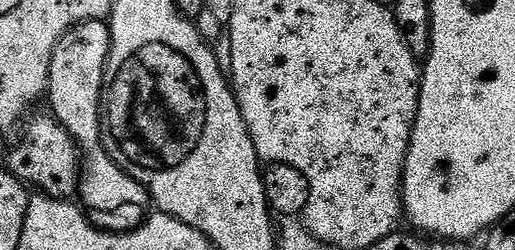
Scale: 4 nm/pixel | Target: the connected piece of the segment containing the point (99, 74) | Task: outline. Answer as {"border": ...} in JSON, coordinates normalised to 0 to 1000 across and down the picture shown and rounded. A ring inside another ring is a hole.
{"border":[[[196,76],[151,92],[97,236],[95,440],[150,564],[163,624],[150,792],[173,880],[198,924],[262,924],[287,872],[291,776],[198,588],[198,328],[214,208],[214,100]]]}

